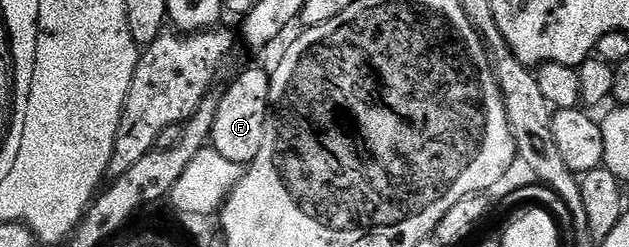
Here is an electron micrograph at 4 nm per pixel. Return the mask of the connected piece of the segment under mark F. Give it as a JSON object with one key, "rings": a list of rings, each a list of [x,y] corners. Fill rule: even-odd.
{"rings":[[[250,67],[231,81],[226,92],[221,92],[216,121],[212,121],[209,146],[227,161],[249,165],[253,163],[256,153],[260,153],[260,145],[264,145],[266,116],[270,114],[270,77],[269,70]]]}

